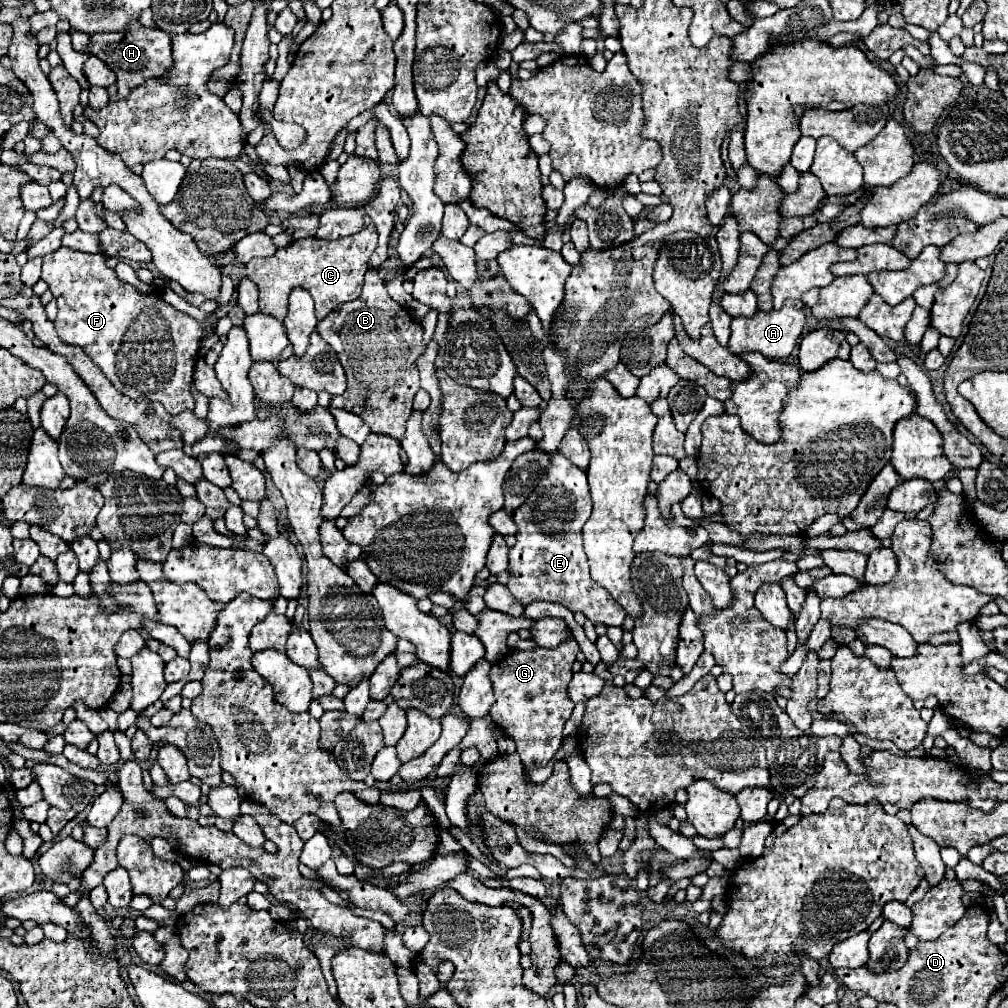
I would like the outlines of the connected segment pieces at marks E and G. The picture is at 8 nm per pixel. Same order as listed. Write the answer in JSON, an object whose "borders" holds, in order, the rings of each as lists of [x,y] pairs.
{"borders":[[[[561,452],[551,456],[549,470],[531,496],[513,512],[517,524],[517,542],[509,550],[509,592],[523,604],[537,600],[557,602],[571,612],[581,612],[593,624],[621,626],[625,620],[623,608],[611,594],[591,580],[589,562],[583,552],[583,524],[591,516],[591,494],[587,476],[571,464]]],[[[571,636],[551,650],[535,648],[527,652],[509,652],[491,666],[491,684],[495,694],[491,718],[501,726],[505,736],[513,738],[517,754],[525,766],[551,764],[561,746],[561,732],[575,706],[567,696],[567,684],[573,676],[571,666],[577,654],[579,644]]]]}

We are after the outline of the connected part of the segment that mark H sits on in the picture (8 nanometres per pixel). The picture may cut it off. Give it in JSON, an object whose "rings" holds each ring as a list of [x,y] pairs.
{"rings":[[[135,20],[127,32],[97,32],[91,36],[89,54],[103,60],[117,74],[119,98],[125,98],[135,86],[143,84],[149,78],[163,78],[171,66],[171,36],[163,30],[145,28]]]}

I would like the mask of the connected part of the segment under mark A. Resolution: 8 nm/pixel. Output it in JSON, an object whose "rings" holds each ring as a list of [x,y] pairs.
{"rings":[[[787,300],[781,310],[771,312],[757,312],[751,318],[733,318],[731,320],[731,340],[729,340],[729,352],[741,354],[741,352],[761,352],[767,358],[773,360],[785,360],[793,354],[793,348],[797,340],[801,338],[801,330],[805,326],[805,314],[801,310],[799,300]]]}

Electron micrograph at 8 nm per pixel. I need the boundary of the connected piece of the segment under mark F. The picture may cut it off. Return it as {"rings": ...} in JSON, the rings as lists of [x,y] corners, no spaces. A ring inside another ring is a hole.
{"rings":[[[59,248],[57,252],[43,256],[41,278],[49,284],[49,290],[53,292],[59,308],[55,320],[59,338],[65,344],[75,344],[83,348],[83,352],[103,370],[103,374],[119,392],[133,400],[159,402],[171,416],[195,408],[195,400],[191,396],[191,374],[195,368],[195,360],[199,358],[201,338],[205,336],[203,324],[175,310],[173,306],[163,302],[161,296],[143,296],[131,284],[121,282],[115,276],[115,270],[107,268],[103,254],[83,254],[69,248]]]}

